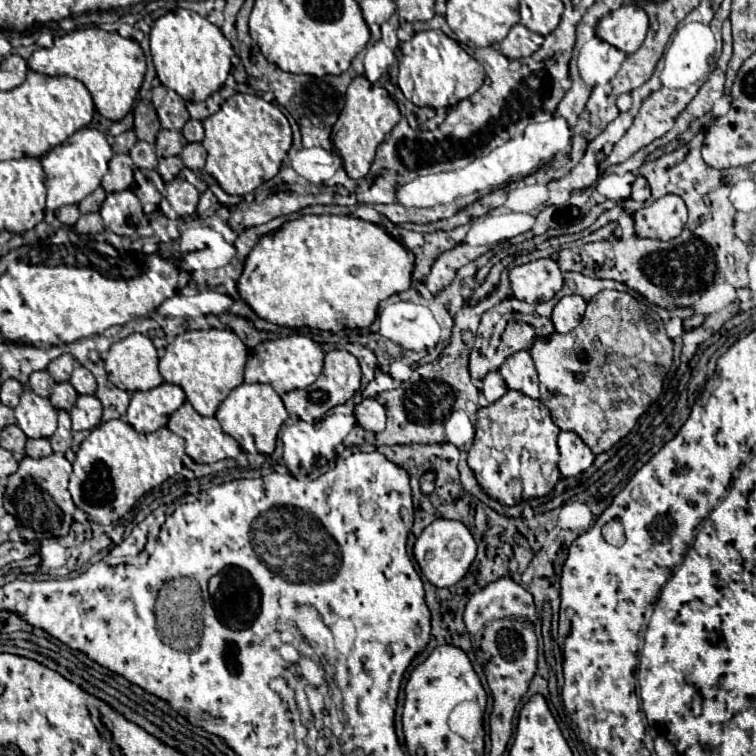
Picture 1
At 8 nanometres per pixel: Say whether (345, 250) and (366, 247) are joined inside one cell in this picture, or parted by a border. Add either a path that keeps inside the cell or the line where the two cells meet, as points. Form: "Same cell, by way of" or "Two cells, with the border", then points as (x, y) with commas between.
Same cell, by way of (355, 250)

